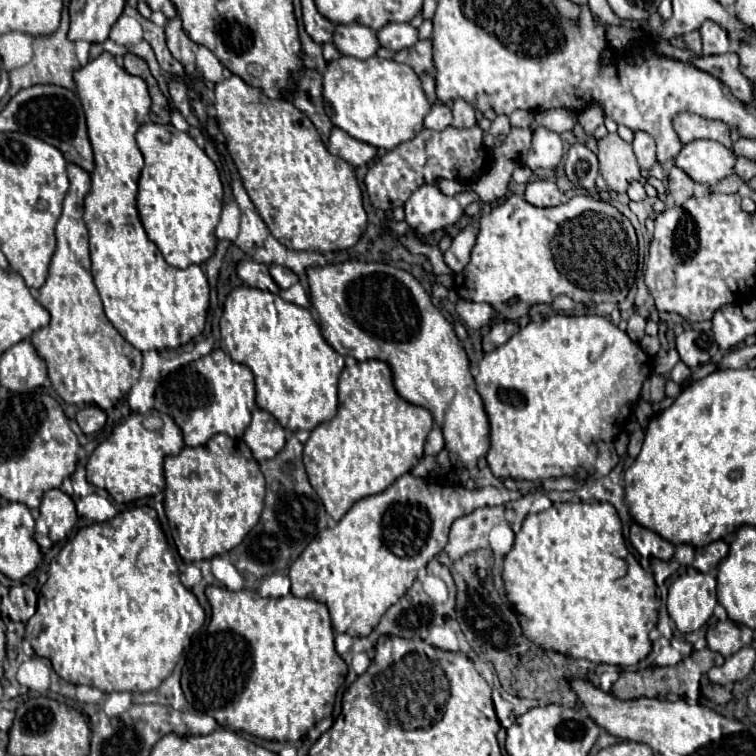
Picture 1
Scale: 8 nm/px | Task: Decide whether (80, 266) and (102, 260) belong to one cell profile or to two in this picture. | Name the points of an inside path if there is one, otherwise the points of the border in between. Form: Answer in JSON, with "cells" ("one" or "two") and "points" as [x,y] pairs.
{"cells":"two","points":[[84,209],[83,221],[90,235],[91,273],[97,286],[105,315],[107,316]]}

